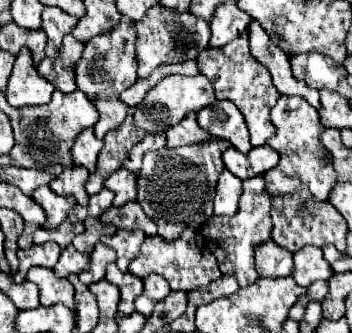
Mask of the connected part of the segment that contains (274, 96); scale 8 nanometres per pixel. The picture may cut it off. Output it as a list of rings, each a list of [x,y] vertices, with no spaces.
[[[241,36],[221,48],[207,48],[205,52],[197,56],[197,68],[201,74],[205,74],[211,80],[217,100],[231,100],[241,110],[245,124],[251,132],[251,144],[253,146],[267,144],[267,140],[275,132],[271,118],[269,118],[269,110],[279,100],[279,92],[277,88],[273,88],[269,70],[251,56],[249,40]]]

